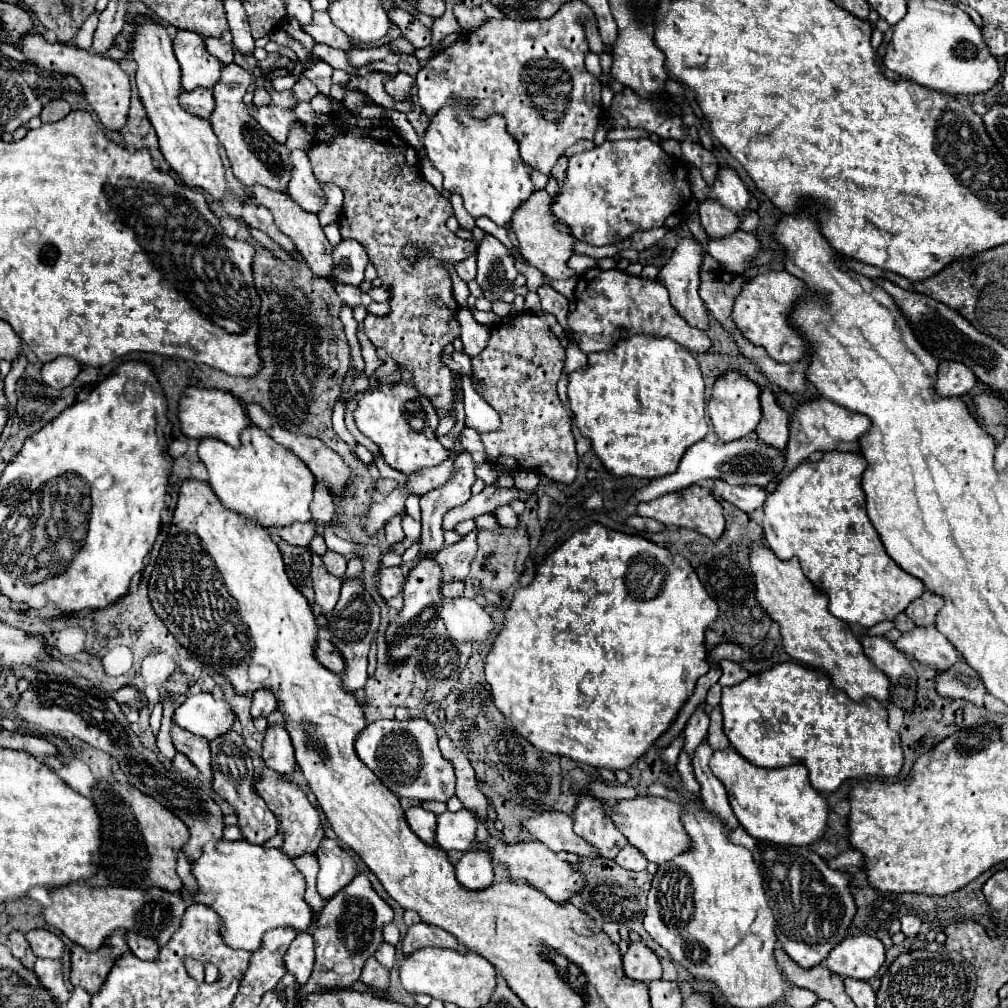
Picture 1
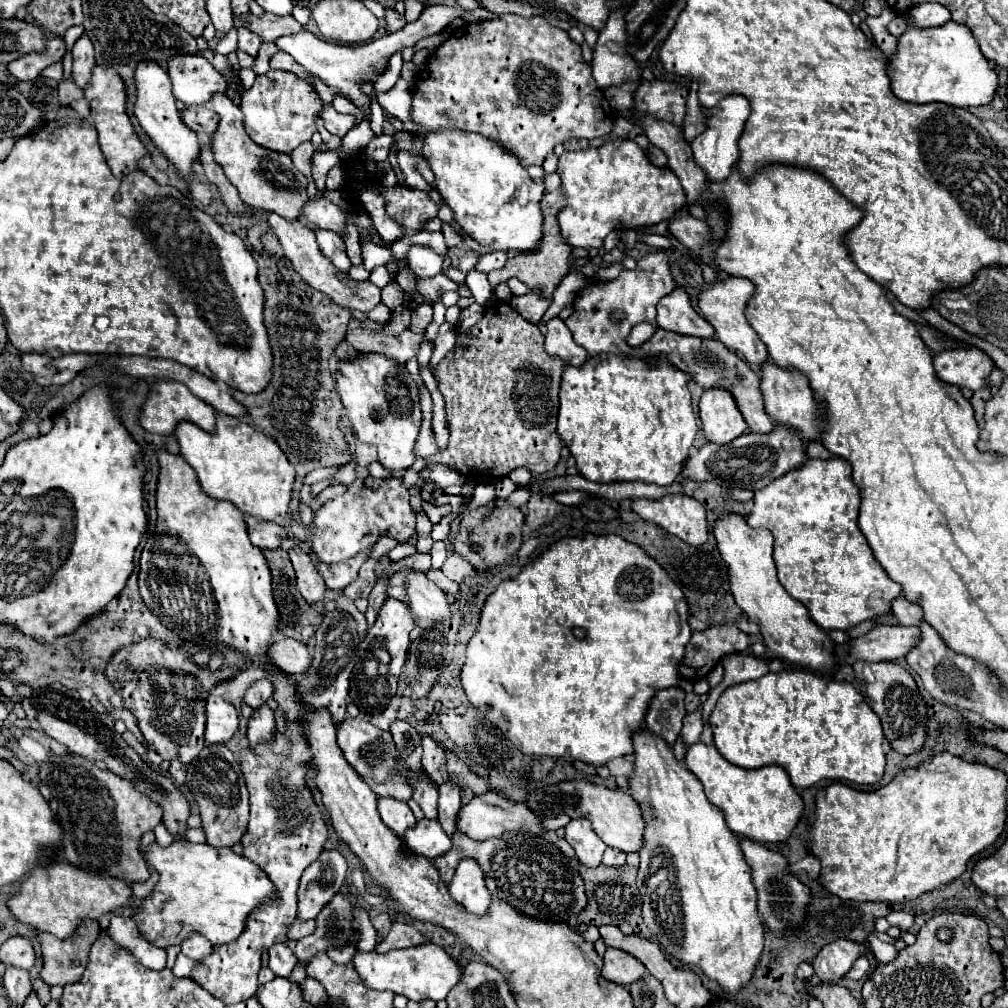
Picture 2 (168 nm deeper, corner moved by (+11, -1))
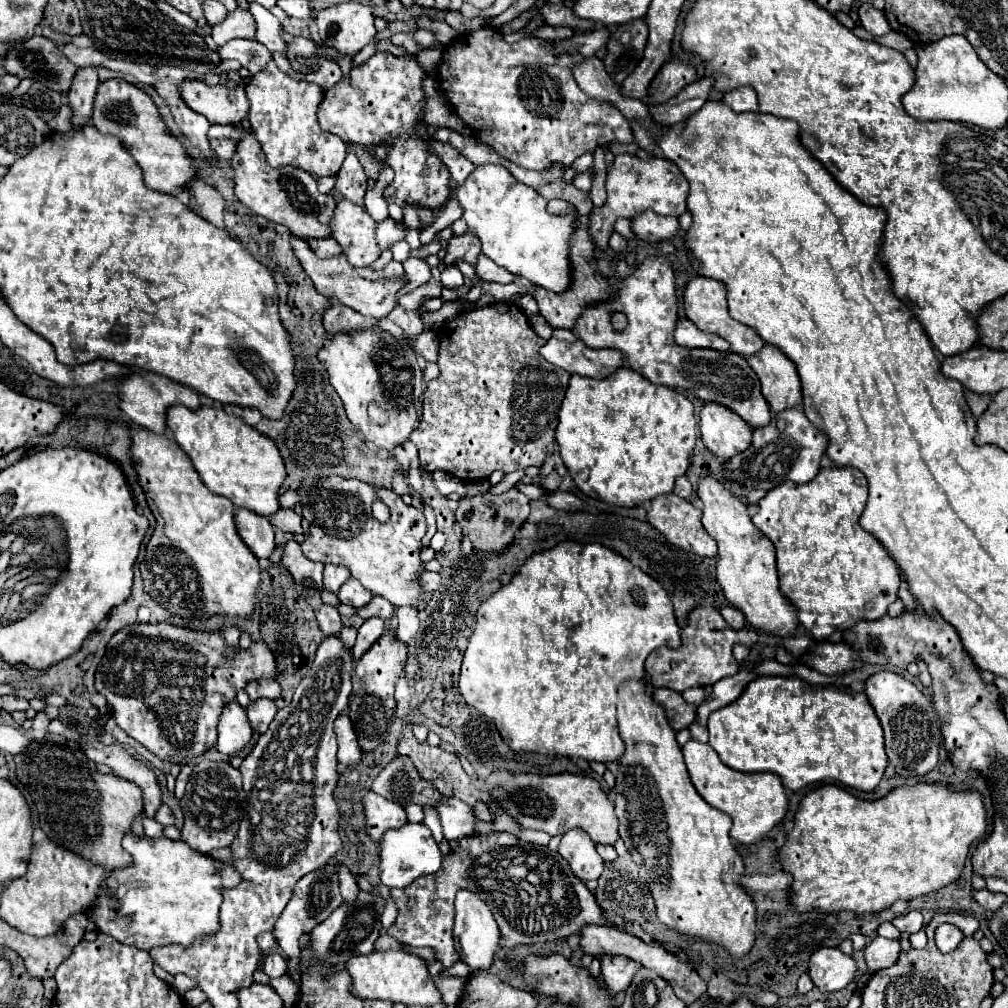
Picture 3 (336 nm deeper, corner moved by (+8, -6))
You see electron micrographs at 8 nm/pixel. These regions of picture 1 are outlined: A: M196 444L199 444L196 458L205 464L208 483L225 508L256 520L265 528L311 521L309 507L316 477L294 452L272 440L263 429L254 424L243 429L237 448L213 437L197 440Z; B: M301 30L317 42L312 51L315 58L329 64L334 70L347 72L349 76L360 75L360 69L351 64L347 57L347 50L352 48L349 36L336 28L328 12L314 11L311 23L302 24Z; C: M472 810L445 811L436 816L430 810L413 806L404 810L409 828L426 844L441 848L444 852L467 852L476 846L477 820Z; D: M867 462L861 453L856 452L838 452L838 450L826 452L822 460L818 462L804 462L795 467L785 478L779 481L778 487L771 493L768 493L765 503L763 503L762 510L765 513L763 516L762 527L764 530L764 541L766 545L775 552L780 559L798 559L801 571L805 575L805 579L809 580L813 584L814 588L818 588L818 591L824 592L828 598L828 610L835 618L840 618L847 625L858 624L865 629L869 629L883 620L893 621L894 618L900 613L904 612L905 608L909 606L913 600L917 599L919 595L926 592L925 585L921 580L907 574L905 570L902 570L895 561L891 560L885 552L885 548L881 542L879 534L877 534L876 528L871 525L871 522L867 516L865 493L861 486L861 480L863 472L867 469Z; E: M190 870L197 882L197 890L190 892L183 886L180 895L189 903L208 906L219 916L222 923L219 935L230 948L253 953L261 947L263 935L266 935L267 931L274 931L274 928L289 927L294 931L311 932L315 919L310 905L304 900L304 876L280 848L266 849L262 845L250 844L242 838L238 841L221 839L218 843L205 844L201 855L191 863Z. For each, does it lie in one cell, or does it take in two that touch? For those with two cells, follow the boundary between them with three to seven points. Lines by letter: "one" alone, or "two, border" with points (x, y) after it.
A: one
B: two, border (317, 43), (326, 43), (346, 51)
C: two, border (436, 816), (434, 827), (434, 841), (436, 845)
D: one
E: one

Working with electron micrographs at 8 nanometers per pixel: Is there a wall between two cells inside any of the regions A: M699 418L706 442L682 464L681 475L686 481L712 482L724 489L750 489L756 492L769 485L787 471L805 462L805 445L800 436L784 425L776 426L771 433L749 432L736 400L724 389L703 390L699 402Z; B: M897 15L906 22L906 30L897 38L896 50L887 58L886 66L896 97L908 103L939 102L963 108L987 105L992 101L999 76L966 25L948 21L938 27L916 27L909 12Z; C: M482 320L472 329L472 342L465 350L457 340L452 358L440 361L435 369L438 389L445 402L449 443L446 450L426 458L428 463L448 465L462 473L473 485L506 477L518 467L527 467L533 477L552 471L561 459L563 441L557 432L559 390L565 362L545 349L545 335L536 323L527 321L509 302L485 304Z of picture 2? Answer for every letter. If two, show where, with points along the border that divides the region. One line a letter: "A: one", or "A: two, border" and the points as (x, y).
A: two, border (748, 432), (745, 431), (724, 444), (706, 441)
B: one
C: one

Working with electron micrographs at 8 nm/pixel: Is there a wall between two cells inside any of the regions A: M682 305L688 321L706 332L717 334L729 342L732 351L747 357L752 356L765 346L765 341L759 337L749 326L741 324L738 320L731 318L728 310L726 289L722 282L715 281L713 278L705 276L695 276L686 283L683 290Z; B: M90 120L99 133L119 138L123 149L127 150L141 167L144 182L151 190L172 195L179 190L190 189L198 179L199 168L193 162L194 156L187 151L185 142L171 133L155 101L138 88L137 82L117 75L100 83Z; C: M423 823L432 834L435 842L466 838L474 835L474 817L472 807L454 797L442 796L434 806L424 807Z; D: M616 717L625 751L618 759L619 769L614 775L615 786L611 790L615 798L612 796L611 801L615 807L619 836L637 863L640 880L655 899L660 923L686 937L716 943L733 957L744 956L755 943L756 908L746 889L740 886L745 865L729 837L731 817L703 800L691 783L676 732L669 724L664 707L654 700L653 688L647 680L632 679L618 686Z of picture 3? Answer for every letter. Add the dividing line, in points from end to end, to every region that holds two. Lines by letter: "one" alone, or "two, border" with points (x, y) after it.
A: one
B: one
C: two, border (433, 806), (439, 822), (444, 838)
D: one

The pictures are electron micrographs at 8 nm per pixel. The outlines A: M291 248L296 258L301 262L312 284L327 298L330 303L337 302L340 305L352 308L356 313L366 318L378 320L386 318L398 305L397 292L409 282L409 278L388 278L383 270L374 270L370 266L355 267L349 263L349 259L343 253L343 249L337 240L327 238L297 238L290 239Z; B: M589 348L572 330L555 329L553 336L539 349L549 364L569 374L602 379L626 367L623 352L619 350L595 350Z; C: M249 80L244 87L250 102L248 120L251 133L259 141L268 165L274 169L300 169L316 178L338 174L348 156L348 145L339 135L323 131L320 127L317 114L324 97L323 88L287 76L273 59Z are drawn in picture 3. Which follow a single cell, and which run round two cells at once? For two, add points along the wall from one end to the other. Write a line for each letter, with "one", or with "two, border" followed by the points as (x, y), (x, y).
A: two, border (306, 239), (306, 244), (320, 257), (327, 258), (342, 253)
B: one
C: one

